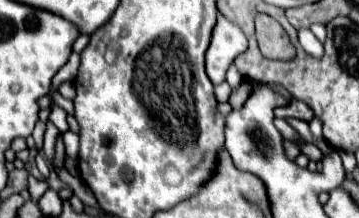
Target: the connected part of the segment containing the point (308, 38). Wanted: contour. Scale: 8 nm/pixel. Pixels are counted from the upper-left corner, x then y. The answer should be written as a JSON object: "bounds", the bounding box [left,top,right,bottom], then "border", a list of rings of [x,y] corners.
{"bounds":[298,29,323,58],"border":[[[300,29],[298,39],[305,51],[311,56],[320,58],[323,56],[323,44],[313,35],[310,29]]]}

